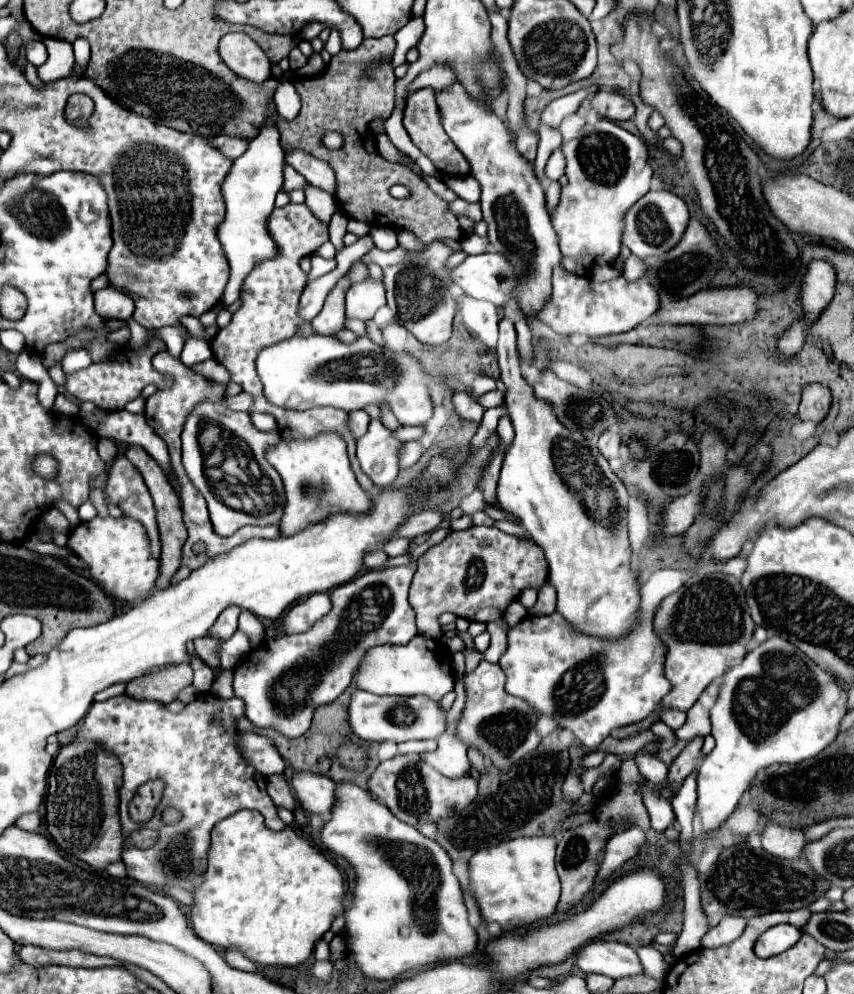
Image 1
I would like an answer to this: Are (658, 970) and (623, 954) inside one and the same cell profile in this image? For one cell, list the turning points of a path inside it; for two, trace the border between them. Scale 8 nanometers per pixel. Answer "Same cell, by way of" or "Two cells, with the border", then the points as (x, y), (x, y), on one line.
Two cells, with the border (636, 947), (638, 956), (640, 957), (645, 973)

